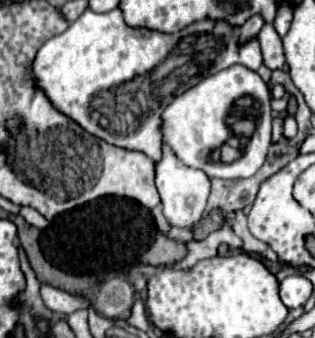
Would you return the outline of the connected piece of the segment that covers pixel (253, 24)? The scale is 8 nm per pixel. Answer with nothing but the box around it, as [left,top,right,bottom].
[239,16,265,44]

